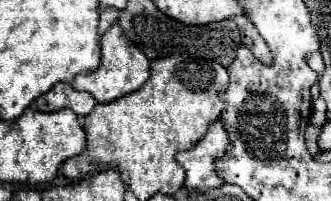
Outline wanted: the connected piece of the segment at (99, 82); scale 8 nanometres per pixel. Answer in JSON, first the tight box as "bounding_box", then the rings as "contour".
{"bounding_box":[72,23,150,103],"contour":[[[114,23],[100,37],[100,49],[102,49],[100,67],[92,73],[76,75],[74,83],[72,83],[74,89],[88,91],[96,99],[96,103],[110,103],[126,93],[140,89],[146,83],[146,79],[150,75],[150,61],[142,51],[138,51],[138,47],[134,47],[134,43],[130,43],[130,39],[126,39],[126,35],[122,33],[122,27],[118,23]]]}

